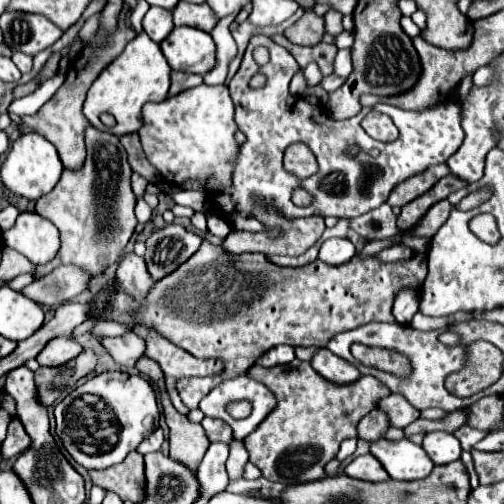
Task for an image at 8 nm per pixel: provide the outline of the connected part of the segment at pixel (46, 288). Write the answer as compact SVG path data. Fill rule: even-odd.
M60 266L54 272L46 274L42 280L22 288L22 294L30 300L46 306L56 306L78 296L90 282L90 276L76 266Z

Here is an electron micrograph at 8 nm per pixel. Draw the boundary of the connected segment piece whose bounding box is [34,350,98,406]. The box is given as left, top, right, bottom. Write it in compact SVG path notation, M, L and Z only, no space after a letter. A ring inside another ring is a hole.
M84 350L74 360L66 362L62 366L38 368L34 380L38 386L40 400L46 406L52 406L62 396L62 392L74 388L78 384L78 380L82 380L84 376L94 372L96 364L98 364L98 354L94 350Z

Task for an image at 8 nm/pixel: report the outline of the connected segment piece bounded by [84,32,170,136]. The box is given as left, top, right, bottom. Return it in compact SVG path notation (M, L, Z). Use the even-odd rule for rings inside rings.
M146 32L138 34L134 40L130 40L124 48L124 52L108 64L100 76L94 80L94 84L88 90L86 102L84 102L84 116L90 120L90 124L102 132L112 132L114 136L124 136L138 132L142 126L142 106L146 102L162 102L168 98L170 88L170 66L156 42L148 38ZM108 112L116 118L116 126L108 128L100 124L100 114Z

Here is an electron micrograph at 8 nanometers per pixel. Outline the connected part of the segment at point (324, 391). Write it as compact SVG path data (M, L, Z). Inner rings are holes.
M284 364L276 368L252 366L252 370L248 372L276 394L278 404L272 410L272 414L268 414L268 418L254 430L254 434L248 434L248 438L244 438L244 446L250 454L250 462L262 470L262 476L282 484L302 484L324 478L324 466L336 456L340 444L348 438L358 438L356 426L362 420L362 416L376 408L382 396L388 396L388 388L372 376L362 376L350 384L334 384L320 376L308 364Z

